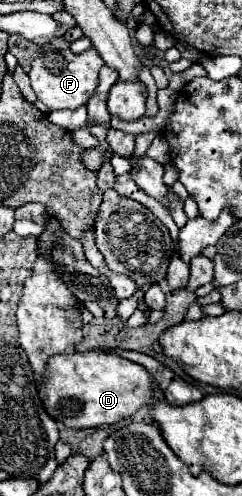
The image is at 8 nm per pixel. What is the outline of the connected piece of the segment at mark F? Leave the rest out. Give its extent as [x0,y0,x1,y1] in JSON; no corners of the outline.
[28,46,104,110]

